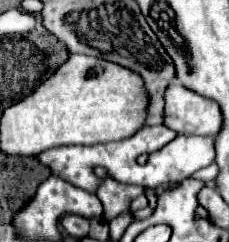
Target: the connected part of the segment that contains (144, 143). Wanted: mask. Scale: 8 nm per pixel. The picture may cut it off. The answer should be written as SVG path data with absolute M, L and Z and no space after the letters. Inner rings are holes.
M156 125L156 127L140 127L132 137L122 139L122 141L112 141L112 143L102 143L102 145L72 145L72 147L56 147L56 149L48 149L42 151L40 155L36 155L36 159L50 169L52 175L58 175L60 179L64 179L66 183L72 183L78 189L84 189L88 193L96 193L96 183L100 183L100 179L92 173L92 167L100 165L108 171L108 175L112 175L112 179L120 179L120 183L136 183L142 185L142 175L138 175L138 163L136 157L142 153L154 153L160 147L164 147L166 143L170 143L178 133L170 131L164 125Z

